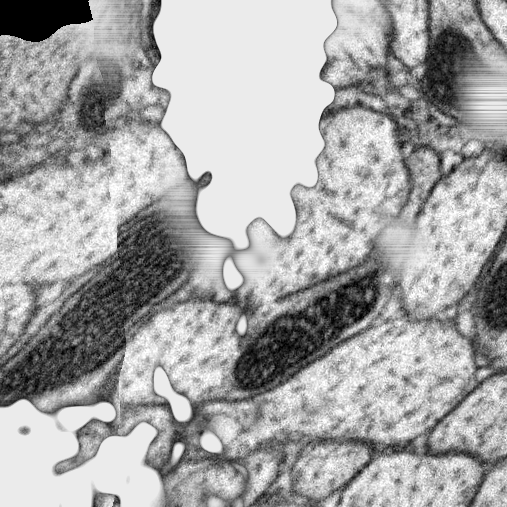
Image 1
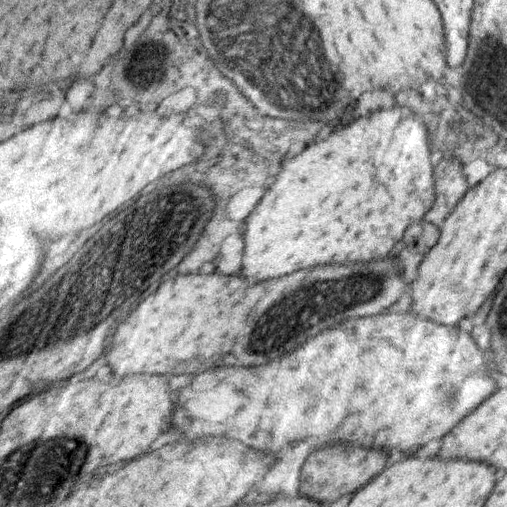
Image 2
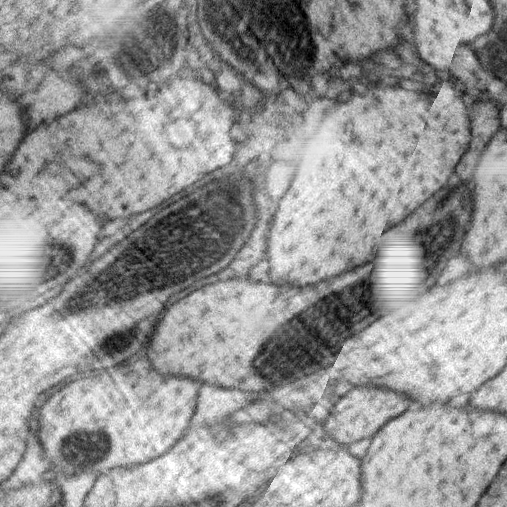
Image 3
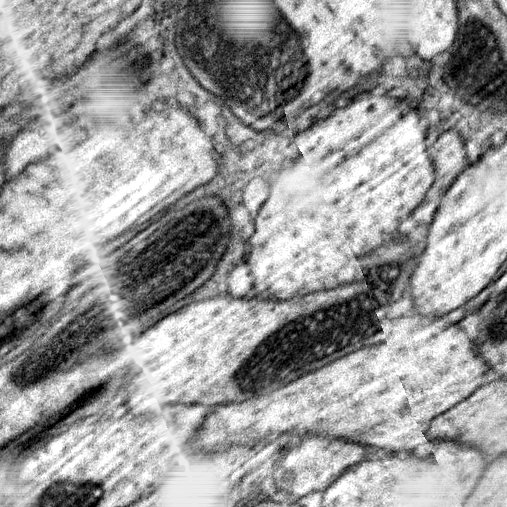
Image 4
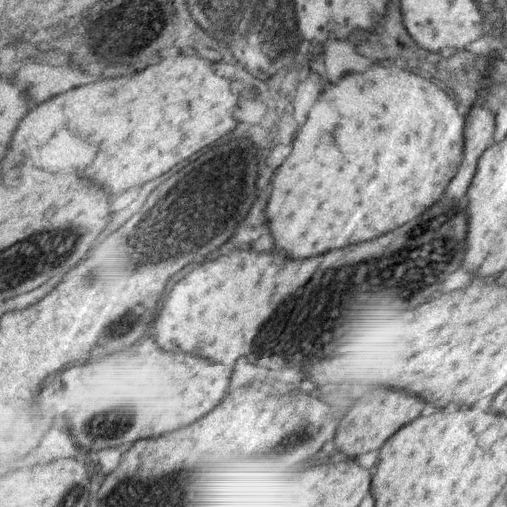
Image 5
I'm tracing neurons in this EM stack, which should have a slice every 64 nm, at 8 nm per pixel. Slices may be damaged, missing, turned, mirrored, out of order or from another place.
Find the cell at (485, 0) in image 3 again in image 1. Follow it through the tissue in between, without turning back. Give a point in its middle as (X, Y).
(409, 9)

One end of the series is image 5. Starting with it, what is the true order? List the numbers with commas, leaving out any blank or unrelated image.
5, 3, 4, 1, 2

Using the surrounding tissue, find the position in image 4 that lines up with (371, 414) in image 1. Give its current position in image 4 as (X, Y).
(363, 427)

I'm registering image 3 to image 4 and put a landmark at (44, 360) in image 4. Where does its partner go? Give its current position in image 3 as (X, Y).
(55, 310)

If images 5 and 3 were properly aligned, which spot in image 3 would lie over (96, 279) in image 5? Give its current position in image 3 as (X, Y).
(108, 288)

